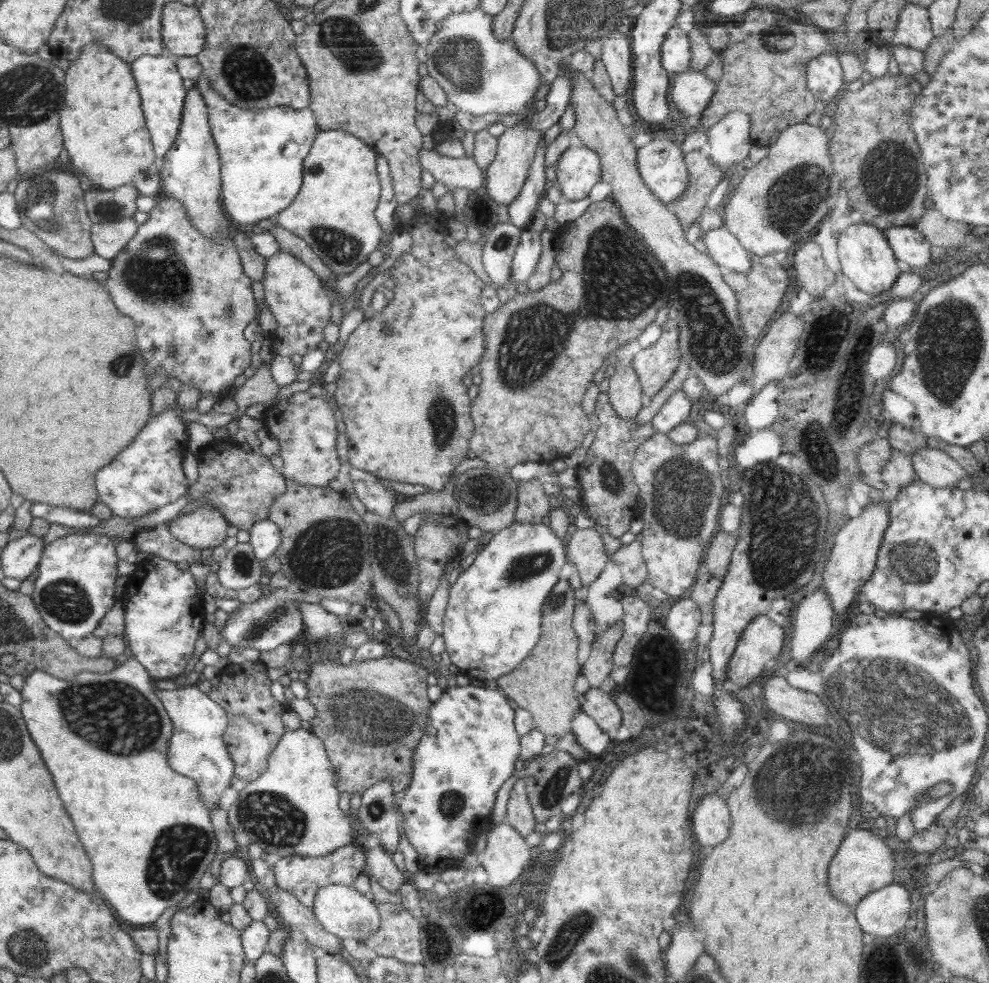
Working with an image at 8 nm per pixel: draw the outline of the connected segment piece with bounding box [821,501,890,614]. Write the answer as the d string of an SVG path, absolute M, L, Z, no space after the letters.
M884 501L870 503L866 505L862 513L853 519L846 517L840 529L836 534L830 560L824 570L824 580L822 588L829 596L832 608L838 614L844 614L846 609L852 603L856 594L860 594L858 588L862 587L870 578L875 569L877 554L887 526L890 524L890 517L887 504Z

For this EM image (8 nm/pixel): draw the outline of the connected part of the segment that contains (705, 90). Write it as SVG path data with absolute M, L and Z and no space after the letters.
M688 70L674 76L670 100L691 122L697 119L707 107L716 87L716 83L712 79L708 79L705 72Z

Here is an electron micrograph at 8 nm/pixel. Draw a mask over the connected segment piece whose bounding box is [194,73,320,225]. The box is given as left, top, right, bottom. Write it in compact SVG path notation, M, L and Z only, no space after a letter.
M204 73L195 80L195 88L200 91L200 94L203 94L205 105L208 107L208 116L209 116L209 125L211 128L211 133L218 147L219 159L221 162L221 203L223 204L223 209L226 212L226 216L232 220L232 222L238 222L240 224L253 224L260 222L266 218L274 219L276 215L284 210L299 193L300 187L303 183L303 162L310 149L312 148L314 139L316 135L320 132L319 125L316 122L314 113L308 108L302 108L300 110L292 108L291 106L271 106L271 107L260 107L260 108L251 108L243 109L229 102L226 102L222 96L220 96L210 85L206 75Z

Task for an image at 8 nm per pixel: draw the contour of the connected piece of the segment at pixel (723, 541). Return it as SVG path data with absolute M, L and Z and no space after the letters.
M718 530L714 538L710 541L704 554L703 562L708 567L708 572L716 578L723 579L731 562L736 535Z

